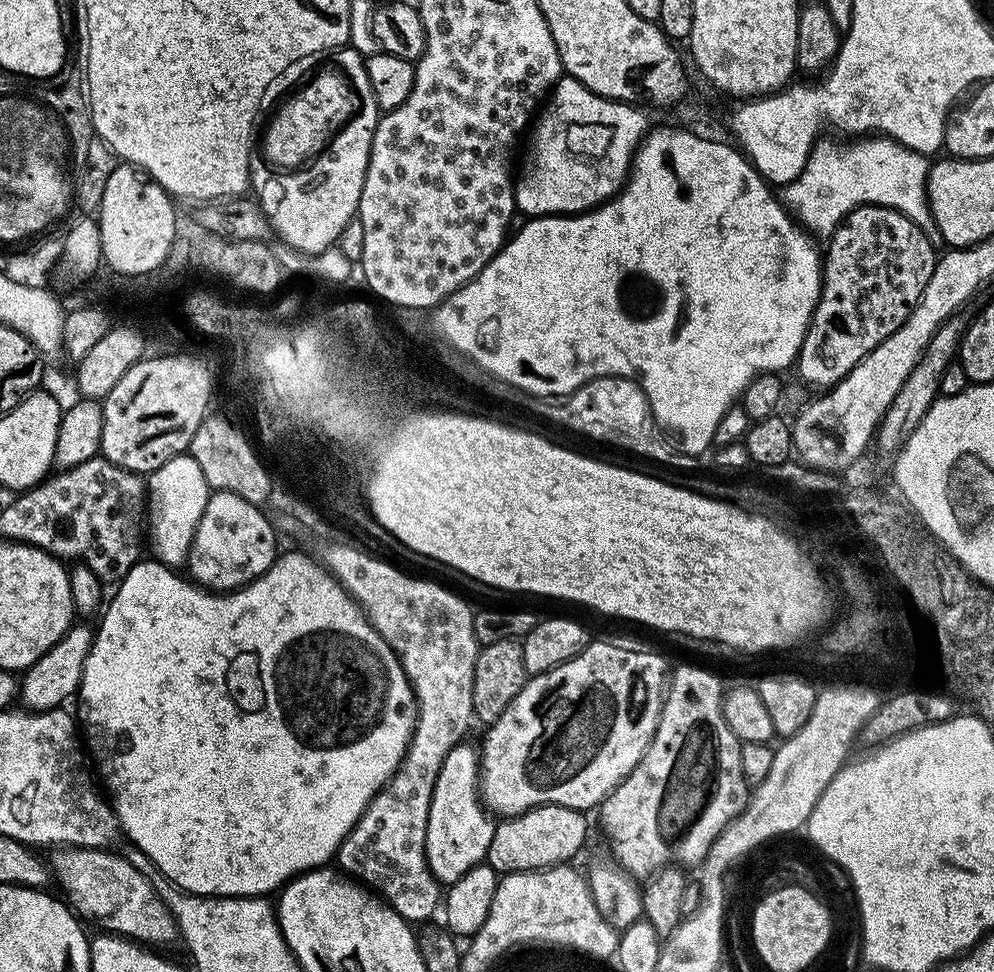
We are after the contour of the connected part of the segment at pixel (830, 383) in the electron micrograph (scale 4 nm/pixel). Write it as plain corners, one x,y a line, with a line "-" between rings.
867,204
866,206
853,210
832,231
832,235
827,237
826,244
828,244
828,249
823,249
822,252
820,297
816,303
815,310
812,311
812,320
808,323
808,332
804,336
804,341
800,347
800,355
796,357
796,363
794,365
794,372
797,372
810,387
820,388
816,390
832,389
838,381
846,378
846,374
850,374
850,370
854,370
854,366
858,362
862,362
862,358
866,358
866,354
870,354
870,350
874,350
883,340
890,338
890,334
894,334
898,330
898,326
902,326
902,322
906,322
906,318
922,298
922,290
926,290
926,282
930,282
930,274
934,274
934,266
938,259
938,251
936,252
937,245
917,224
910,222
910,218
906,218
906,214
902,214
898,210
887,208
881,204

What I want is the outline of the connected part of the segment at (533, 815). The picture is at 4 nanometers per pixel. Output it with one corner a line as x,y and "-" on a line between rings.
541,804
538,808
530,808
527,812
501,819
496,825
486,862
498,874
503,874
554,868
571,861
571,856
583,846
588,836
588,824
584,816
583,811
574,808

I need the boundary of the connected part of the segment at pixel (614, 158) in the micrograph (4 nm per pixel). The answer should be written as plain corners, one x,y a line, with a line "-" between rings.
565,75
557,80
535,121
536,133
528,148
524,165
519,165
514,180
516,206
525,217
571,216
599,208
605,200
611,200
624,186
632,170
632,157
649,131
650,123
635,103
620,103
594,94
574,77

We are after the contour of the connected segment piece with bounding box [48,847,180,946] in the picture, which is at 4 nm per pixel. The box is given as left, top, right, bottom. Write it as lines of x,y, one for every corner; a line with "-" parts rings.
56,848
48,856
49,867
64,886
69,905
83,919
92,918
103,931
121,935
127,939
148,945
168,944
179,937
179,927
168,908
167,901
156,892
149,878
140,872
130,861
100,848

